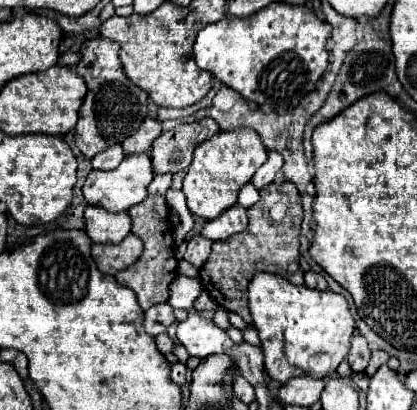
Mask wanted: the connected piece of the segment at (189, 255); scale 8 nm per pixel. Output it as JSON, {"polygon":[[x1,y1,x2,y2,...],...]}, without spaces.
{"polygon":[[196,234,188,240,188,246,186,246,186,252,184,252,184,260,188,260,190,264,194,264,196,268,200,268,208,256,210,256,210,248,212,248,212,242,206,240,204,236]]}

